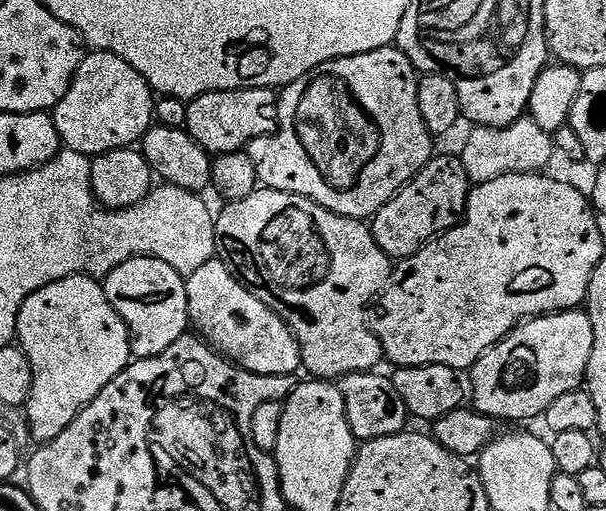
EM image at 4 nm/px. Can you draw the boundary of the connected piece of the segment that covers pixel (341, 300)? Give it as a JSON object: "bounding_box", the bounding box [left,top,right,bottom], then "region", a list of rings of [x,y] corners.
{"bounding_box":[215,188,391,380],"region":[[[258,188],[247,200],[242,202],[230,202],[224,207],[222,214],[216,215],[215,221],[215,248],[216,257],[222,262],[231,273],[255,296],[255,300],[263,300],[271,312],[275,312],[284,322],[289,325],[289,331],[295,336],[295,340],[301,349],[301,365],[307,371],[310,370],[312,377],[317,380],[340,380],[347,374],[363,374],[373,372],[378,369],[377,366],[383,362],[381,345],[379,340],[373,334],[371,318],[367,311],[371,303],[380,295],[381,291],[389,284],[389,275],[391,273],[391,259],[388,254],[383,253],[379,244],[375,240],[372,229],[362,219],[344,218],[303,196],[295,196],[287,192],[278,190],[267,190]]]}

